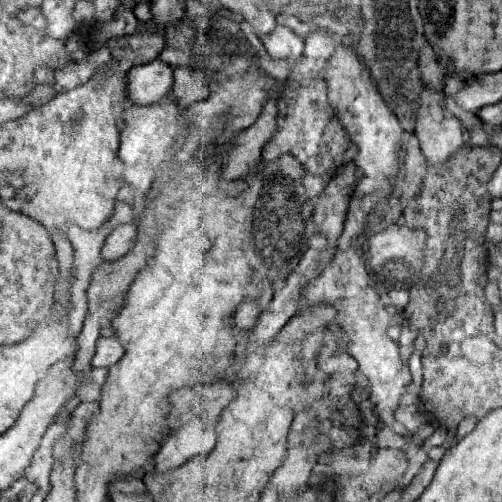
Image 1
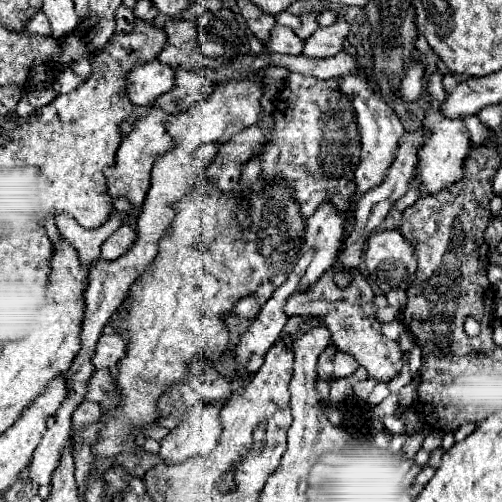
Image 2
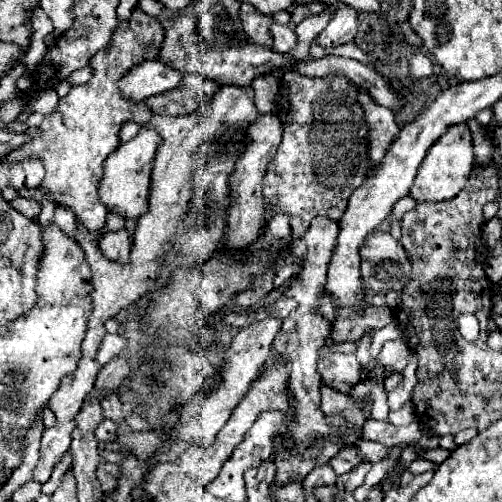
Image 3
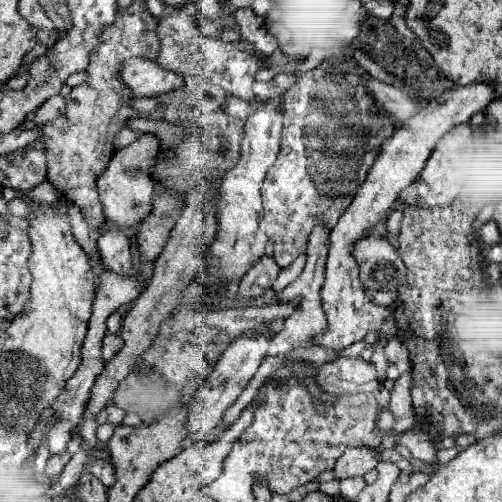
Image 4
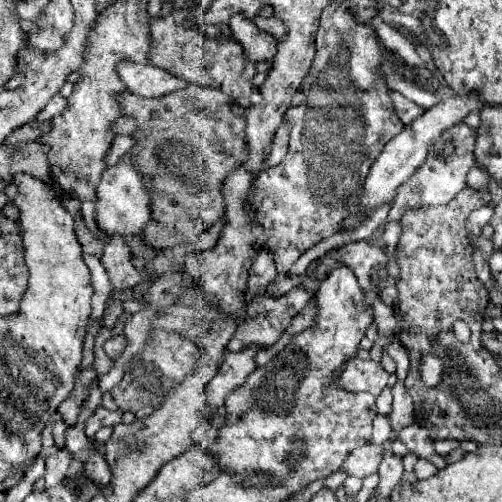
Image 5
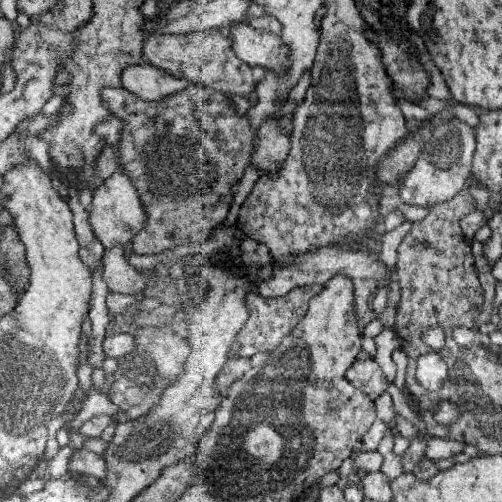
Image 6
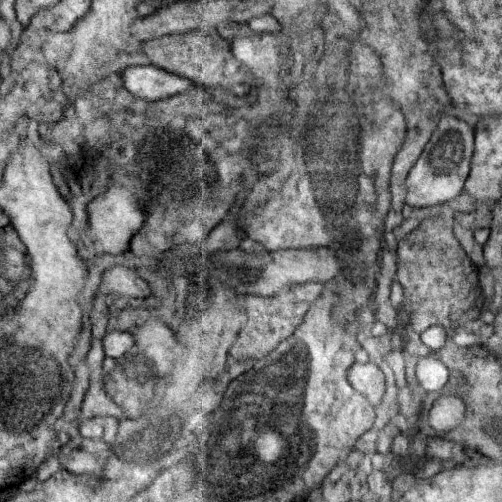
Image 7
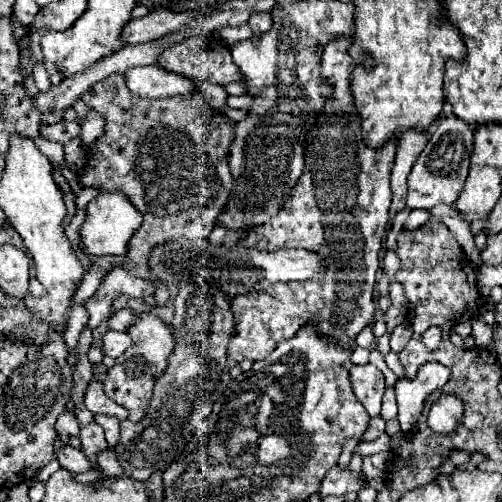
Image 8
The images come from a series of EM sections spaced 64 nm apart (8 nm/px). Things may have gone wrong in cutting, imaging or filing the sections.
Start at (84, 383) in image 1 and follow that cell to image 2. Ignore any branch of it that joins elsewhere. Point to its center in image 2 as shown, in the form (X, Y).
(101, 389)

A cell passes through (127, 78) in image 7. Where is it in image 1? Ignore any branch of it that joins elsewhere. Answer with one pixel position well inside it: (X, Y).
(150, 84)

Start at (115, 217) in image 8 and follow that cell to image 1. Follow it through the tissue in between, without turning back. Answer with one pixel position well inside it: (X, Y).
(153, 135)

